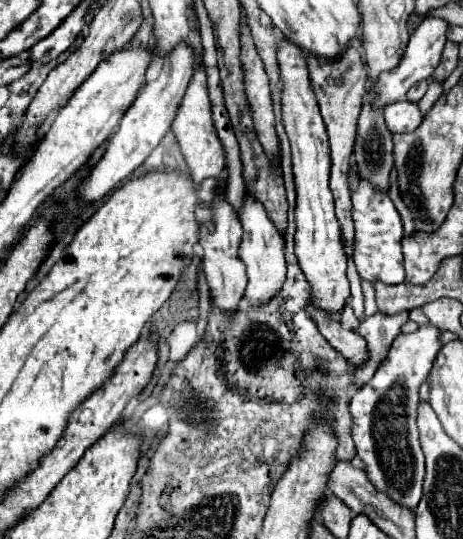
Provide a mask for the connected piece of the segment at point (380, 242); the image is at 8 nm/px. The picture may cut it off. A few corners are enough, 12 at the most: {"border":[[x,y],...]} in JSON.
{"border":[[359,181],[353,193],[355,267],[397,285],[403,223],[391,199]]}

